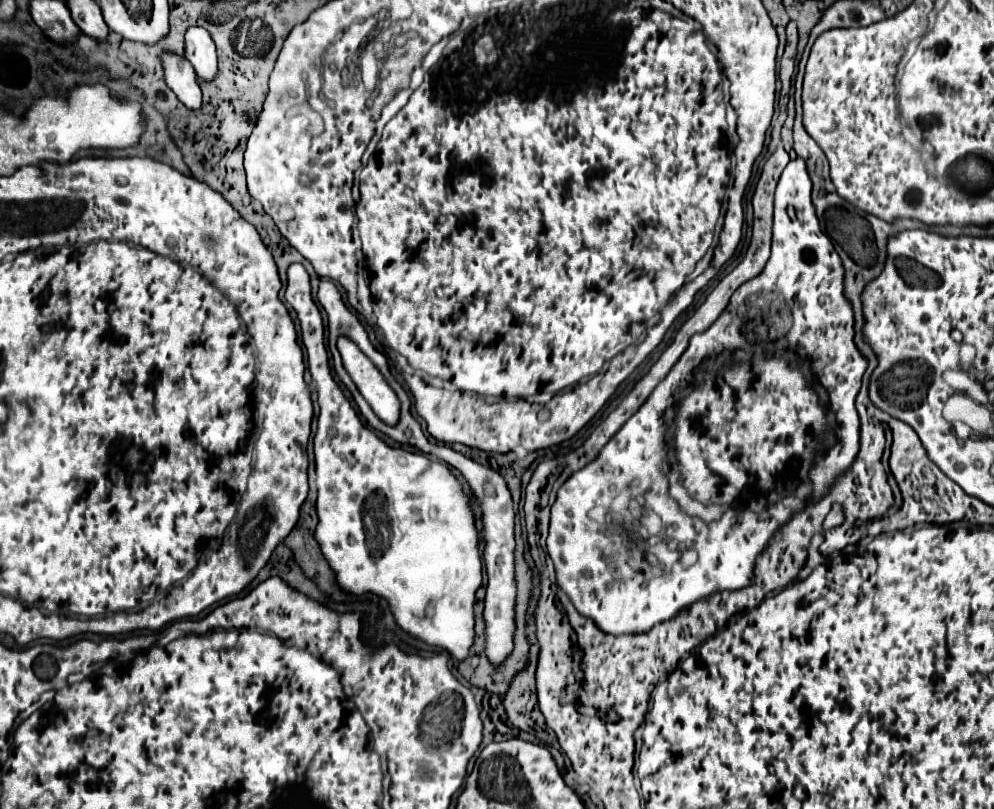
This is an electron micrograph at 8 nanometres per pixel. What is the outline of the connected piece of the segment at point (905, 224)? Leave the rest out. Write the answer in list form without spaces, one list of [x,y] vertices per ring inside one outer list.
[[[814,203],[816,205],[816,213],[820,219],[820,225],[824,229],[824,233],[832,239],[838,255],[842,257],[844,263],[844,295],[846,299],[852,303],[854,307],[854,343],[858,347],[858,351],[866,353],[866,343],[862,343],[862,325],[864,325],[864,317],[862,317],[862,303],[860,303],[860,291],[864,289],[866,283],[870,283],[872,279],[876,279],[876,275],[880,275],[882,267],[884,267],[884,259],[886,259],[886,241],[888,237],[894,237],[898,233],[908,228],[929,228],[922,221],[916,219],[894,219],[892,223],[884,221],[884,219],[876,219],[874,215],[868,215],[848,203]]]

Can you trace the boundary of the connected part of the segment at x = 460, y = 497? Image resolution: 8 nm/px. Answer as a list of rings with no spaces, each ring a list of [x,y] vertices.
[[[300,263],[288,267],[288,287],[284,297],[300,321],[302,343],[308,353],[308,369],[316,383],[320,405],[318,431],[314,437],[318,487],[318,527],[314,529],[314,539],[344,593],[374,593],[384,597],[402,631],[426,645],[446,649],[452,657],[464,661],[474,643],[474,603],[476,591],[482,585],[482,555],[478,551],[480,535],[476,529],[472,499],[444,463],[438,463],[424,453],[388,447],[374,431],[368,431],[362,425],[350,401],[330,375],[322,317],[312,301],[310,277]]]

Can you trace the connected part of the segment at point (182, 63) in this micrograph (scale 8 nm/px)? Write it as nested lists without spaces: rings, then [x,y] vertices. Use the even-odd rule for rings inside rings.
[[[162,55],[164,73],[168,87],[176,93],[176,97],[184,103],[186,109],[200,109],[202,107],[202,91],[196,79],[196,73],[192,71],[192,65],[188,59],[178,55]]]

